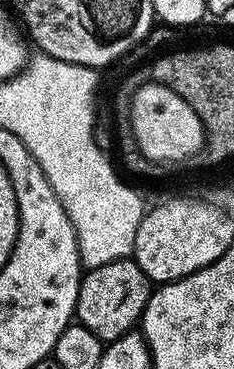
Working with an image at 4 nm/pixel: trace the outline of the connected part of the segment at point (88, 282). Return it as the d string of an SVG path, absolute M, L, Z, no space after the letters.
M133 258L107 262L107 266L90 268L81 278L75 313L76 319L84 328L91 330L91 334L95 334L102 342L118 340L121 336L126 336L128 332L132 332L138 327L141 316L145 313L150 291L151 281Z

